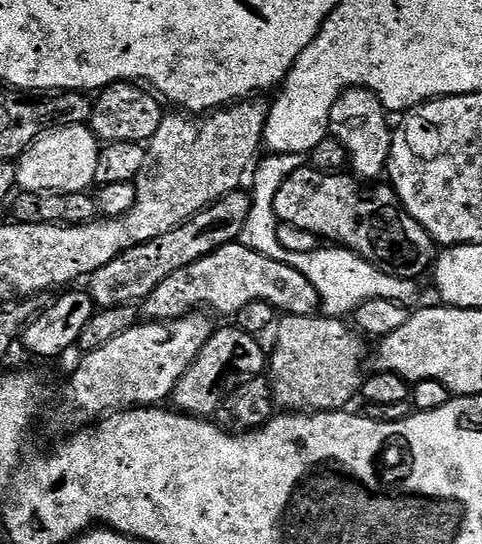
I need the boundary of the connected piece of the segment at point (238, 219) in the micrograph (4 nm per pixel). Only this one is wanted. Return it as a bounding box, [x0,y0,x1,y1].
[89,190,251,309]

